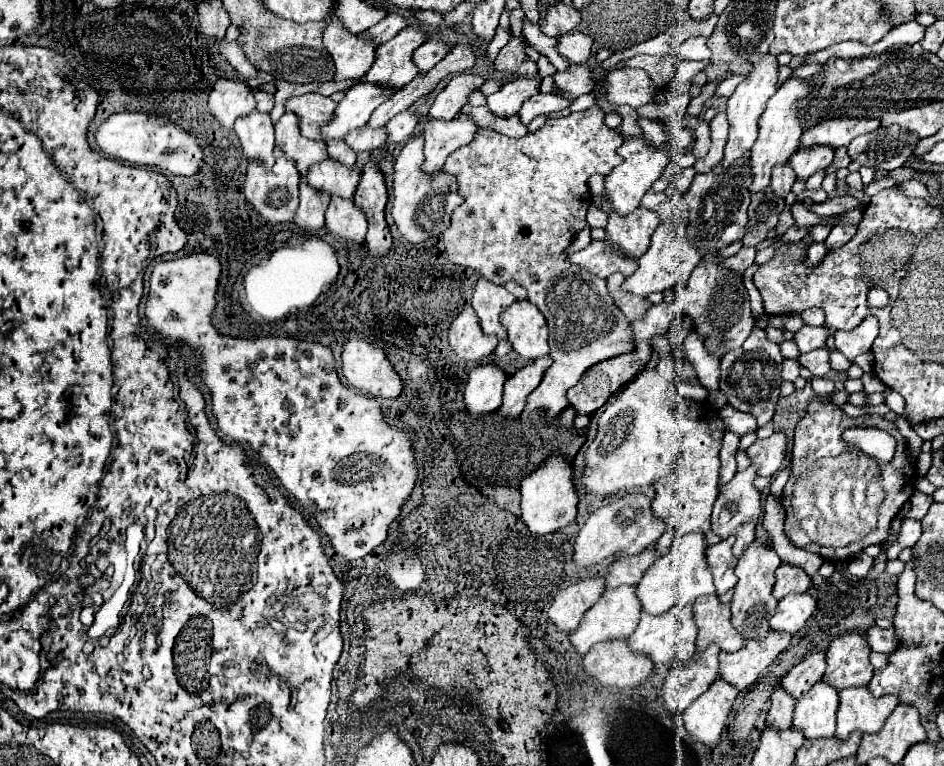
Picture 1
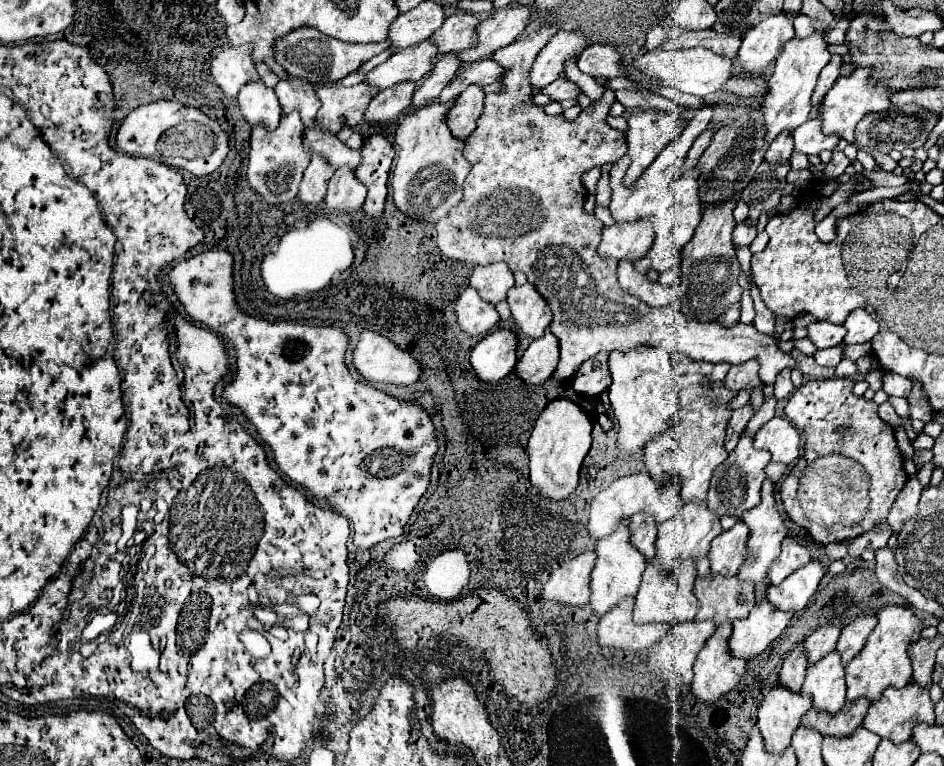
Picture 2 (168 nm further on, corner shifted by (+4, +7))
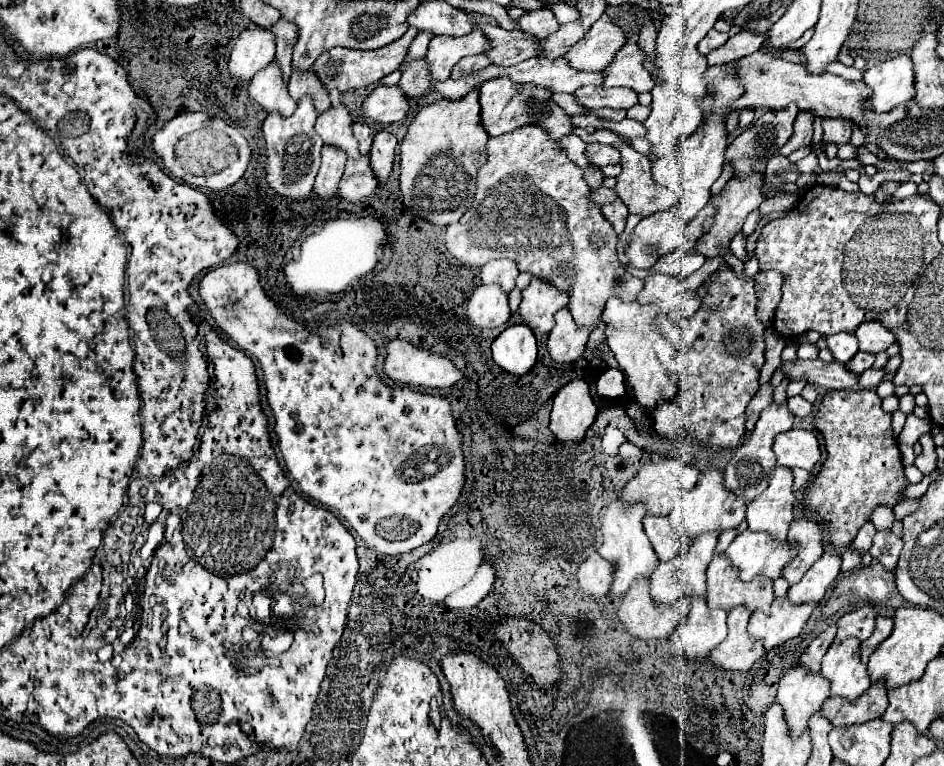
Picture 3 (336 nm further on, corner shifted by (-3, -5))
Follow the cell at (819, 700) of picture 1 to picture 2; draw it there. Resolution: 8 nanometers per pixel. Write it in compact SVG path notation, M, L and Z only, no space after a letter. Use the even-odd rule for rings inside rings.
M831 651L821 661L807 669L801 693L811 695L813 707L825 713L837 713L845 705L845 673L837 651Z

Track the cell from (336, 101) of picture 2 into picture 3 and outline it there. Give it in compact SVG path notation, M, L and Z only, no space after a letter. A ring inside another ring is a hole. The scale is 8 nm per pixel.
M382 85L366 97L360 117L376 121L380 125L392 125L402 121L408 115L408 111L410 111L410 101L408 97L404 97L404 93L400 93L400 89Z

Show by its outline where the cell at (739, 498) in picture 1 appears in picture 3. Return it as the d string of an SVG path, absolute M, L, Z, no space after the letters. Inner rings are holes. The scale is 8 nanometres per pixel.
M768 405L768 409L764 409L764 413L760 413L760 419L754 427L754 431L742 441L742 445L734 451L732 459L726 465L726 487L734 493L740 493L746 497L746 503L750 503L756 495L760 495L764 491L764 487L768 487L770 481L770 471L776 465L776 455L772 451L772 441L778 433L782 431L790 431L794 425L794 415L788 409L788 405Z

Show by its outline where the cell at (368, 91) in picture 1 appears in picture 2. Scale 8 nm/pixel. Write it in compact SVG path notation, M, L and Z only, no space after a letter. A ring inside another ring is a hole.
M429 39L421 41L417 47L409 47L397 55L391 55L383 65L367 73L363 83L381 91L401 81L421 81L433 69L431 59L435 55L435 45Z

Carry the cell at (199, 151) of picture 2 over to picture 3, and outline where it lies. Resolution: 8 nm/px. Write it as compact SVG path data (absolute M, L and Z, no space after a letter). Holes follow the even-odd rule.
M180 113L154 135L152 147L174 177L182 179L190 187L210 191L226 189L242 179L252 157L246 137L234 125L206 113Z

